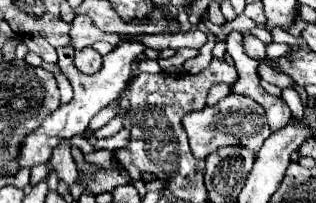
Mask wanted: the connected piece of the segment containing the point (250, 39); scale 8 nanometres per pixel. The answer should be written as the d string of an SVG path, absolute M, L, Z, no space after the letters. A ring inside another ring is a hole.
M246 36L246 38L244 38L244 52L246 52L250 58L258 60L258 62L262 62L262 60L266 58L264 42L258 40L256 36Z

